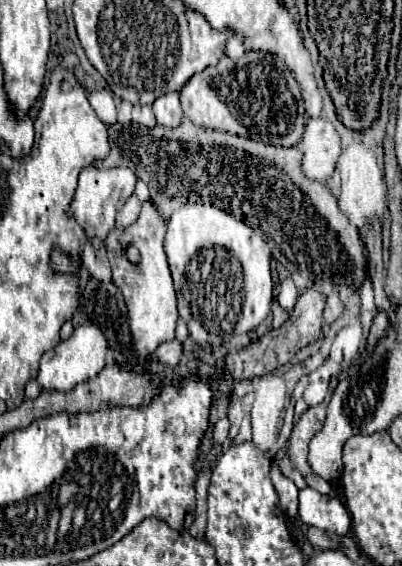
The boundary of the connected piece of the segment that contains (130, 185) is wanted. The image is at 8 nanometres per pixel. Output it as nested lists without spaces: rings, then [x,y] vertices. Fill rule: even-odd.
[[[88,166],[78,176],[78,188],[74,192],[74,198],[70,202],[68,214],[84,228],[88,241],[82,254],[82,265],[88,270],[92,277],[106,282],[112,280],[111,267],[108,262],[104,240],[108,232],[114,228],[114,218],[118,210],[124,206],[128,196],[134,192],[136,174],[130,168],[98,168]]]

